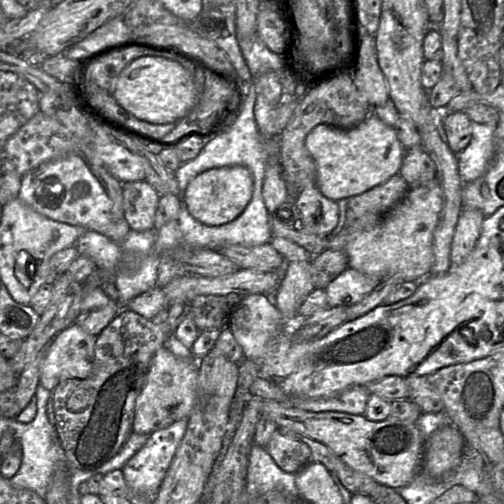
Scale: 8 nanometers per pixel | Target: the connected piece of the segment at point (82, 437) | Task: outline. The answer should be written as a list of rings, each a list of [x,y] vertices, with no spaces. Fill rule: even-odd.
[[[166,299],[167,319],[161,323],[153,323],[128,309],[119,311],[96,338],[90,375],[83,379],[70,378],[64,380],[52,390],[54,429],[71,470],[98,468],[115,456],[128,440],[133,428],[136,399],[145,381],[151,359],[165,345],[166,339],[173,333],[179,322],[187,316],[187,308],[190,304],[191,302],[184,303]],[[77,390],[88,391],[89,402],[82,412],[73,413],[67,409],[66,404],[68,397]]]

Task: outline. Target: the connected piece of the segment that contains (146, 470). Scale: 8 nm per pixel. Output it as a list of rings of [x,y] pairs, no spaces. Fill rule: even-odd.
[[[181,419],[149,435],[146,443],[121,469],[132,489],[156,498],[186,427],[187,419]]]

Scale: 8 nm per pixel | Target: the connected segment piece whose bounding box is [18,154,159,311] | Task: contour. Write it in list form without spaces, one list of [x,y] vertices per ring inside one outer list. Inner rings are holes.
[[[81,155],[54,158],[24,174],[18,198],[47,218],[89,229],[73,244],[79,255],[87,255],[96,265],[95,271],[82,283],[81,311],[108,303],[108,297],[103,291],[105,279],[113,279],[121,306],[157,286],[159,254],[154,250],[156,231],[133,231],[124,218],[118,219],[113,215],[113,202]],[[125,252],[139,256],[140,264],[136,270],[120,268],[119,262]]]

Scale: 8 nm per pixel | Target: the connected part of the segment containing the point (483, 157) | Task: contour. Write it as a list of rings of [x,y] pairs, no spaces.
[[[471,121],[471,139],[468,145],[457,153],[458,170],[463,184],[469,183],[487,170],[495,154],[495,125]]]

